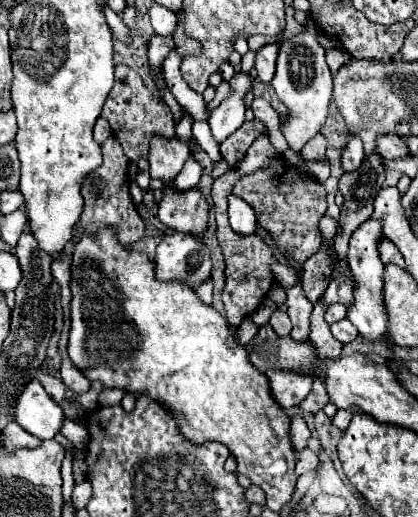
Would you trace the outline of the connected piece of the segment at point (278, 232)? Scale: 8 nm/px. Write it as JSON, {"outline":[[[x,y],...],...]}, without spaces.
{"outline":[[[277,159],[267,169],[257,169],[255,173],[241,177],[233,185],[233,193],[237,193],[237,197],[241,195],[241,199],[245,199],[255,209],[257,223],[269,231],[277,249],[281,249],[289,261],[295,261],[299,265],[299,269],[295,267],[295,273],[297,277],[301,277],[303,263],[311,255],[315,255],[321,247],[319,219],[327,211],[327,201],[325,201],[327,191],[323,183],[319,183],[317,179],[305,177],[293,165],[291,169],[287,167],[283,169],[283,161]]]}

